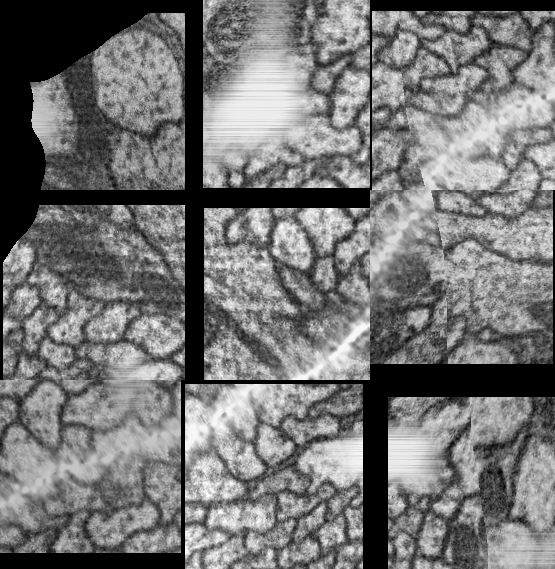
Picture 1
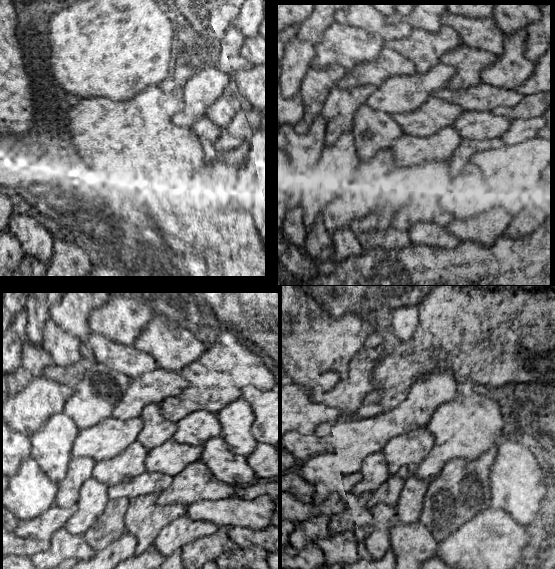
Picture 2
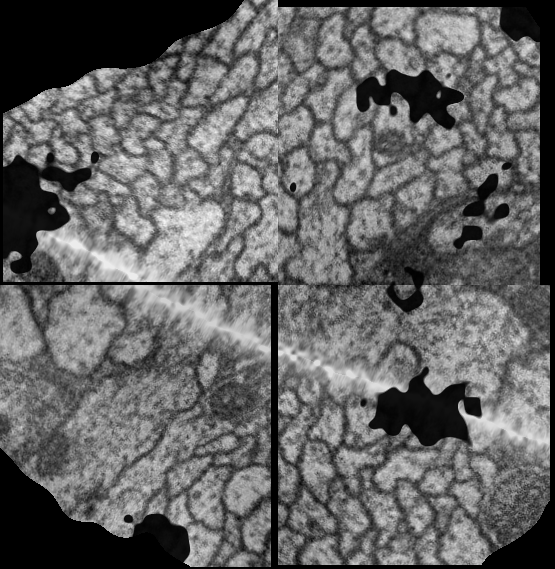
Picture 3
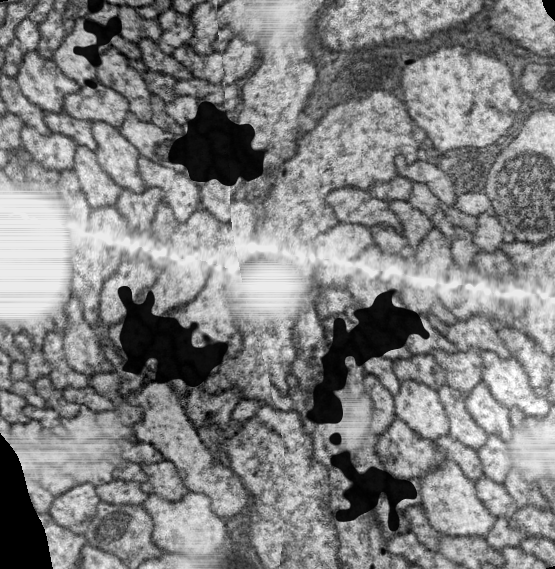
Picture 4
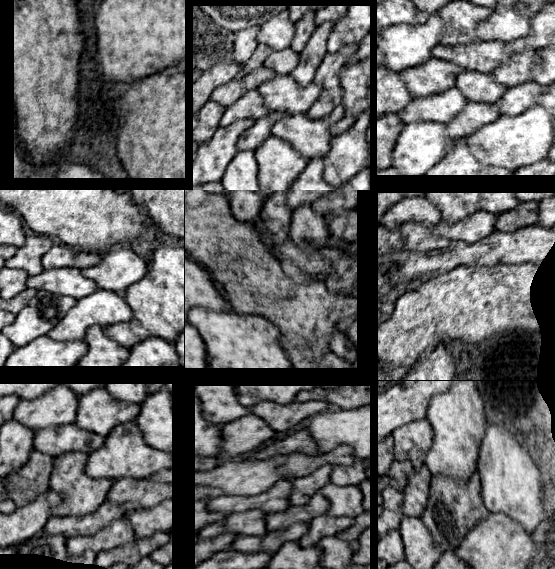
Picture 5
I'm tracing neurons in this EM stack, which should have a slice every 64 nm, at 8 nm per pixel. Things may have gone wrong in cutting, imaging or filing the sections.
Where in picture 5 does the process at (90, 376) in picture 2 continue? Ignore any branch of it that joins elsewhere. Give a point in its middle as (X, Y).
(39, 316)

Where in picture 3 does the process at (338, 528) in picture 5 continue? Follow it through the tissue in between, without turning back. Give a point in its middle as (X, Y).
(104, 137)

